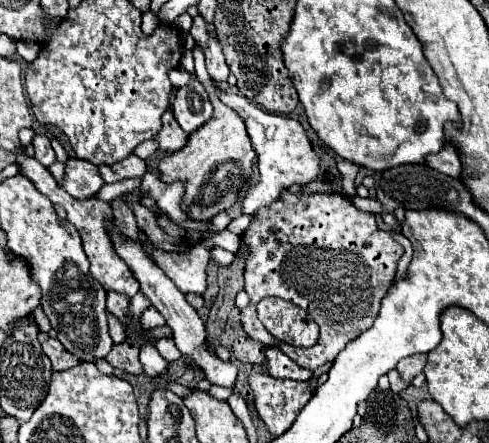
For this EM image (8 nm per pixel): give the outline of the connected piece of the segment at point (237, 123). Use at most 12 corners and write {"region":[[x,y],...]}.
{"region":[[217,99],[213,117],[159,163],[187,181],[201,221],[237,201],[257,159],[245,121]]}

